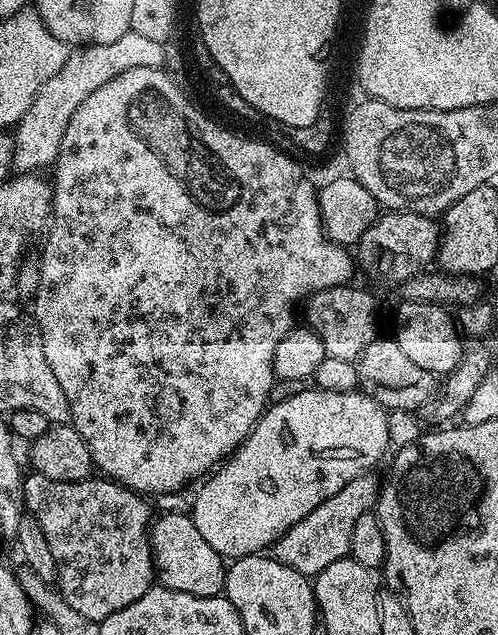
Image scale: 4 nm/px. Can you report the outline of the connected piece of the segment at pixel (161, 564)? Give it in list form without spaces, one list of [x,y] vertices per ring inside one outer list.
[[[166,512],[150,525],[150,549],[154,555],[157,583],[168,590],[197,596],[221,596],[226,586],[227,561],[196,530],[193,515]]]

